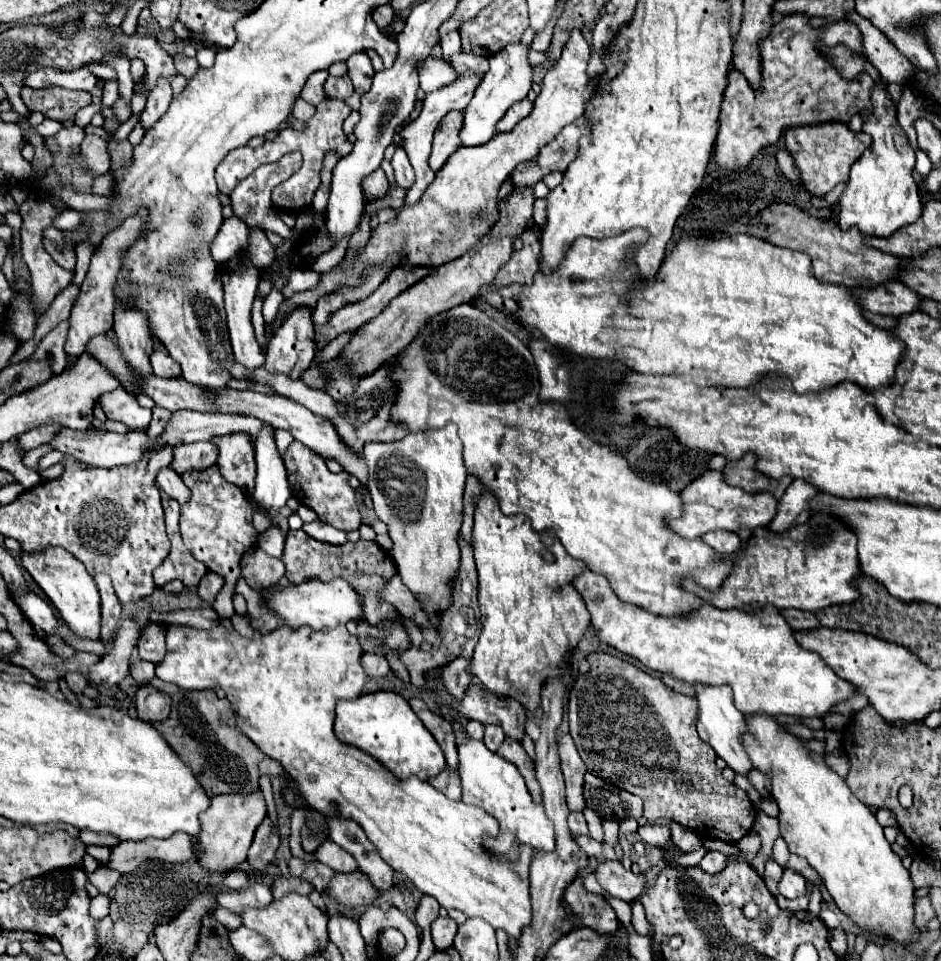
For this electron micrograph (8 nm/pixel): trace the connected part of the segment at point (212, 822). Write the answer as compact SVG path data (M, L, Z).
M260 789L250 795L216 795L206 813L202 813L202 833L196 839L196 845L202 853L200 863L212 871L224 871L238 867L246 859L246 853L252 845L256 827L266 817L266 799Z

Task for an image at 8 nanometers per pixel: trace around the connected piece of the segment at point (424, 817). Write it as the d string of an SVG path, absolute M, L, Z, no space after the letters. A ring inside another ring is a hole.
M222 623L216 625L214 629L210 631L200 631L200 629L194 629L194 627L182 627L182 625L170 625L168 627L168 633L166 633L166 657L164 661L160 661L156 665L156 677L160 677L162 681L170 681L174 685L178 685L180 689L186 689L186 691L194 691L194 689L224 689L226 695L228 695L228 701L232 703L232 711L234 711L234 717L240 719L236 721L238 729L242 733L246 733L246 737L250 737L268 757L276 759L284 771L288 773L288 777L296 783L300 795L304 797L306 805L314 811L318 811L320 815L324 815L326 819L332 819L332 817L342 817L342 819L352 819L356 821L364 833L368 835L368 839L374 843L374 847L380 851L380 857L398 873L406 875L420 891L432 895L438 899L438 903L446 909L454 907L454 909L460 909L462 913L466 913L468 917L482 917L484 921L488 921L494 929L504 929L508 931L510 937L518 939L520 933L522 933L522 927L530 925L530 917L532 917L532 907L530 907L530 895L528 895L528 887L530 887L530 881L528 881L528 867L530 867L530 853L526 853L526 857L522 857L522 861L516 861L514 865L510 865L510 861L490 861L490 857L486 857L486 851L482 849L482 833L494 833L494 829L498 829L498 823L488 815L488 813L482 813L480 807L470 807L466 805L464 801L452 801L448 799L446 795L442 795L438 789L434 789L428 781L420 781L416 775L414 777L408 777L408 779L400 779L396 777L394 773L390 773L378 759L374 759L372 755L360 751L358 747L352 747L352 745L346 745L342 743L336 735L334 735L334 707L340 699L356 699L362 695L362 687L366 685L368 681L368 675L360 663L362 659L362 647L358 643L356 637L352 637L346 629L346 625L338 625L330 631L314 631L312 627L300 627L300 629L290 629L290 627L282 627L282 629L274 629L270 633L260 633L260 631L254 631L254 637L252 639L246 639L242 637L240 633L232 631L232 629L226 629Z

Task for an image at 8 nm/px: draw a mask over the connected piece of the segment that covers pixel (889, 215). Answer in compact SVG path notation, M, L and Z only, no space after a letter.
M878 83L872 93L872 117L864 121L864 133L872 137L872 147L852 165L846 191L840 195L840 229L856 225L866 237L890 237L900 227L914 223L922 213L922 199L918 185L912 179L914 151L908 145L906 133L896 121L896 105L886 89Z

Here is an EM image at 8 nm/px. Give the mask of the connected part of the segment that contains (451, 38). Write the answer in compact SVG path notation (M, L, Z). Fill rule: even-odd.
M450 31L450 33L444 35L444 39L442 39L442 55L444 55L444 59L452 57L454 53L464 53L458 31Z

